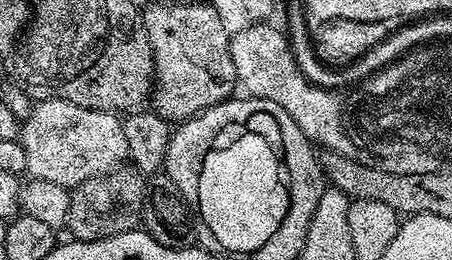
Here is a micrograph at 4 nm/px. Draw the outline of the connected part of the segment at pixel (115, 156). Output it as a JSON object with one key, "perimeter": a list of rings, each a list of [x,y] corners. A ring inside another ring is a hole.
{"perimeter":[[[49,102],[36,108],[22,121],[19,130],[19,139],[27,151],[26,173],[34,180],[53,182],[70,190],[91,177],[108,175],[109,171],[128,159],[126,134],[121,121],[116,113],[91,110],[89,107],[79,110],[61,102]]]}

